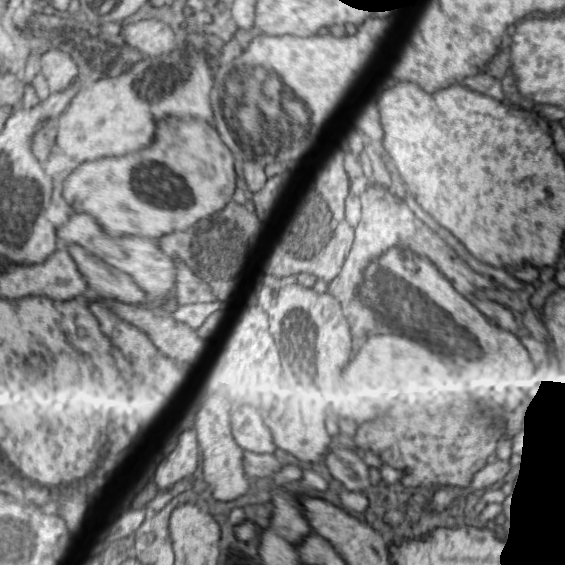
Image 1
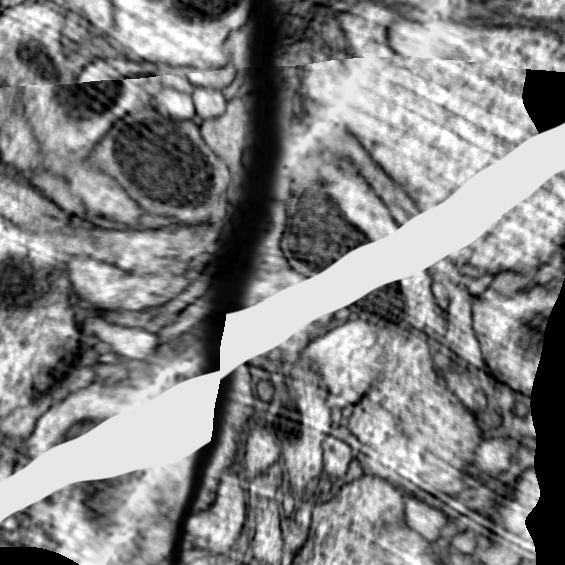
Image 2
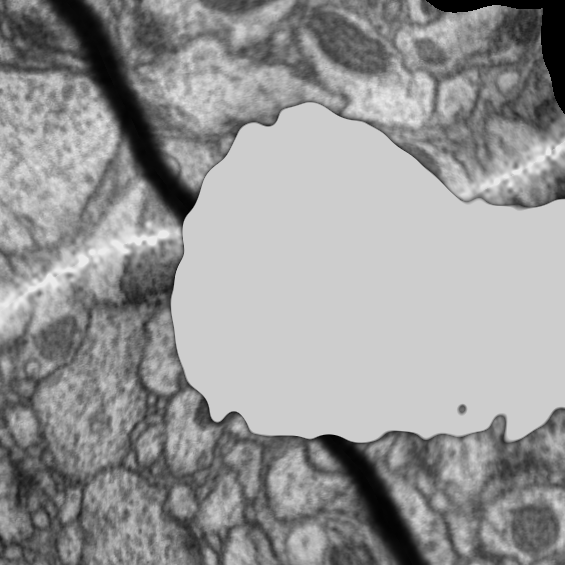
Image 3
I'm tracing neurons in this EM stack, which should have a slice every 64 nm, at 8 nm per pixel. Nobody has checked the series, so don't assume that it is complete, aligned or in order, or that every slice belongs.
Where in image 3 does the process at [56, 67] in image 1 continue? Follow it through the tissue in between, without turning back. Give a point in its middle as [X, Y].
[455, 97]

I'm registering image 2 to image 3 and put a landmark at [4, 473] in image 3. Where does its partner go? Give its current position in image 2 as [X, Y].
[510, 508]

